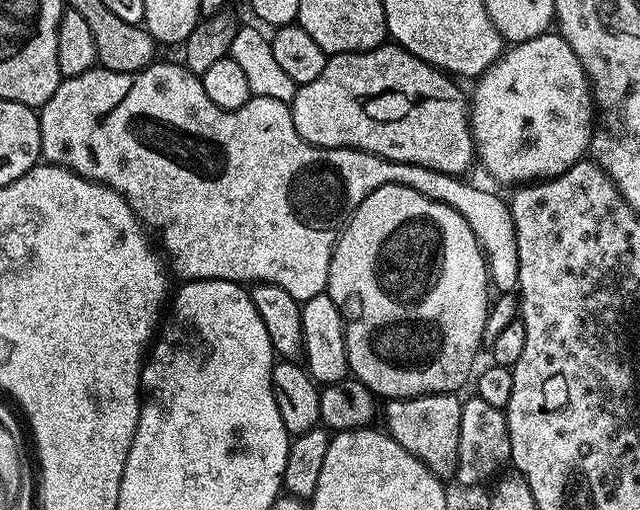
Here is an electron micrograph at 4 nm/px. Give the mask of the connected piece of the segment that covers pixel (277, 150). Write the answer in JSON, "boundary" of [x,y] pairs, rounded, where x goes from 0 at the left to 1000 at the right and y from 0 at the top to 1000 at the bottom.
{"boundary":[[[238,120],[231,131],[223,131],[219,139],[209,139],[208,143],[183,143],[181,139],[167,139],[158,129],[150,129],[147,135],[127,143],[120,151],[113,155],[98,155],[94,161],[89,182],[83,182],[83,190],[77,190],[77,198],[69,210],[61,218],[61,251],[64,253],[64,304],[75,322],[84,324],[88,327],[102,327],[105,333],[114,337],[117,343],[125,343],[130,351],[144,351],[148,359],[161,359],[166,367],[175,367],[183,380],[191,382],[195,396],[205,404],[205,416],[211,420],[211,427],[217,431],[219,439],[225,447],[238,445],[239,451],[248,459],[248,469],[255,475],[255,484],[261,490],[259,514],[264,518],[267,514],[267,524],[281,539],[281,549],[297,551],[300,547],[350,547],[352,551],[364,551],[366,555],[378,555],[381,559],[403,559],[406,555],[425,555],[433,559],[439,567],[445,567],[445,575],[452,575],[452,582],[466,586],[469,590],[478,590],[495,582],[497,578],[506,576],[511,567],[511,545],[514,543],[514,512],[517,510],[517,498],[523,486],[523,475],[528,473],[531,457],[536,453],[536,443],[547,429],[548,420],[558,410],[558,402],[564,402],[564,394],[570,394],[570,386],[577,378],[583,378],[583,371],[595,371],[595,363],[603,359],[625,359],[634,367],[644,367],[658,376],[664,386],[672,390],[681,390],[689,394],[695,402],[702,402],[714,418],[720,418],[720,425],[727,425],[727,433],[739,449],[739,457],[748,467],[750,482],[755,486],[758,506],[761,510],[761,522],[764,529],[766,549],[770,553],[770,563],[775,573],[780,575],[798,575],[809,565],[811,559],[811,504],[808,500],[808,449],[805,447],[805,435],[802,433],[802,418],[795,404],[794,392],[791,388],[784,390],[780,382],[772,382],[767,375],[753,375],[748,367],[741,367],[736,359],[728,359],[728,349],[713,347],[709,343],[697,343],[689,339],[683,331],[670,331],[669,327],[659,327],[650,320],[628,320],[627,316],[608,316],[606,312],[597,312],[589,308],[583,300],[575,296],[550,296],[545,288],[497,288],[489,284],[483,276],[477,276],[464,261],[464,253],[458,245],[458,229],[455,227],[455,214],[450,204],[441,202],[439,198],[427,198],[427,190],[402,190],[400,186],[392,188],[392,196],[383,206],[377,206],[377,214],[369,218],[353,218],[345,214],[339,206],[333,206],[333,198],[327,198],[327,182],[320,182],[320,167],[317,165],[316,153],[306,141],[297,139],[291,127],[284,122],[280,124],[248,124],[248,120]]]}

